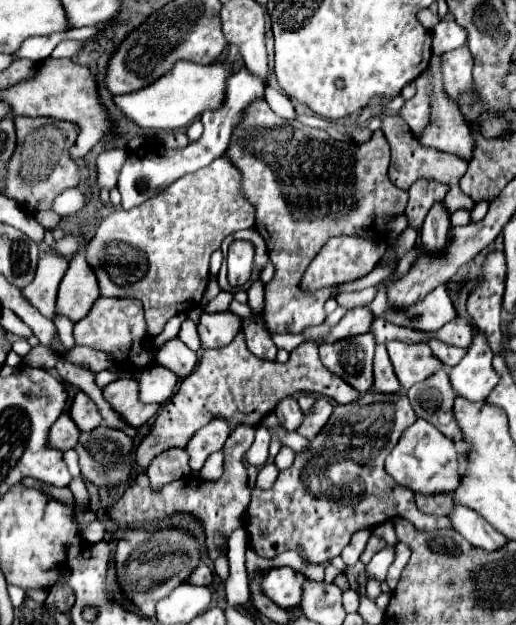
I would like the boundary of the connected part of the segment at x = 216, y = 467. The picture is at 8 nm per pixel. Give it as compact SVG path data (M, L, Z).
M222 451L212 453L200 471L200 477L206 479L206 481L216 481L220 479L220 475L222 475L222 457L224 457Z

